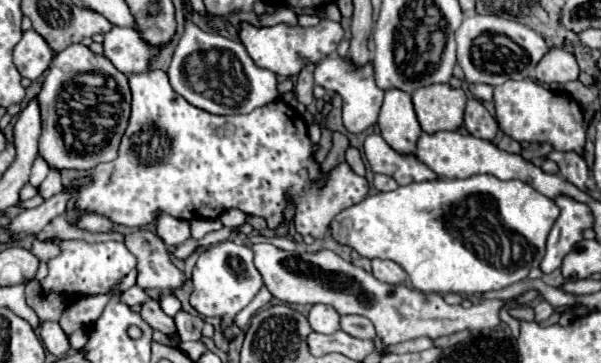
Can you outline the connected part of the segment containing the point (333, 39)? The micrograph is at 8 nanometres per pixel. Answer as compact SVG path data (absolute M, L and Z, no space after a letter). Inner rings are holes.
M323 18L317 26L303 28L303 26L289 26L289 24L275 24L275 26L253 26L249 22L241 22L237 26L237 38L245 46L247 54L259 68L267 68L279 76L293 78L297 76L307 64L319 64L323 58L333 54L343 40L343 26L329 18Z

